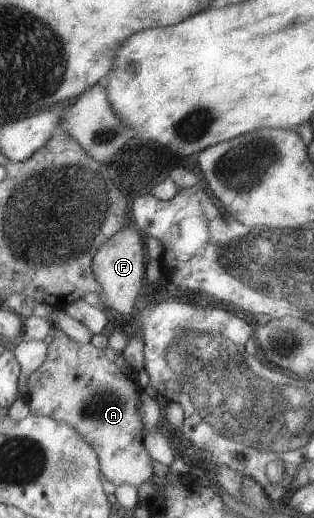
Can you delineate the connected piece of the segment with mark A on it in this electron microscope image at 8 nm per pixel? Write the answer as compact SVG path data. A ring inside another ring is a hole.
M57 329L54 341L50 344L50 354L43 367L40 367L27 383L27 399L31 413L38 416L51 416L72 425L94 448L101 460L101 471L106 480L115 486L131 484L139 488L142 483L153 481L152 458L143 446L147 431L141 422L140 395L142 388L138 383L138 370L133 369L122 353L107 347L99 349L92 343L78 344L64 331Z

